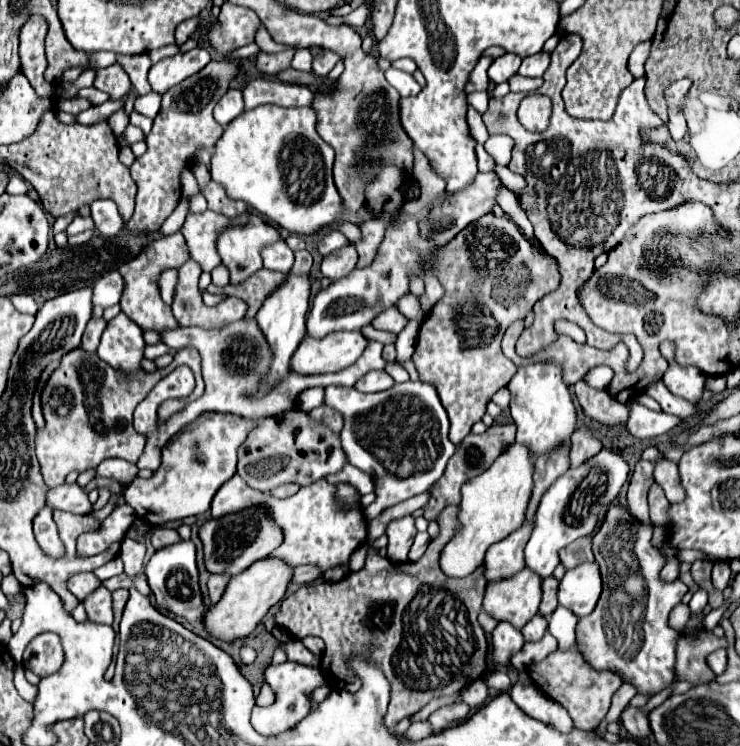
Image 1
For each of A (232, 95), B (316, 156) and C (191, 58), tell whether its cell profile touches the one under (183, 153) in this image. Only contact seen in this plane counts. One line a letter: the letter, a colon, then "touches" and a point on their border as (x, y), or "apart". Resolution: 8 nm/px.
A: touches (214, 107)
B: touches (219, 138)
C: touches (186, 78)

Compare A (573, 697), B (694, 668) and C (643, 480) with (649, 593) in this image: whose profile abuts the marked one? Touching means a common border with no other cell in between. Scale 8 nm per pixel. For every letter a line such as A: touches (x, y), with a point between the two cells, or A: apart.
A: touches (597, 668)
B: touches (676, 656)
C: touches (635, 518)

